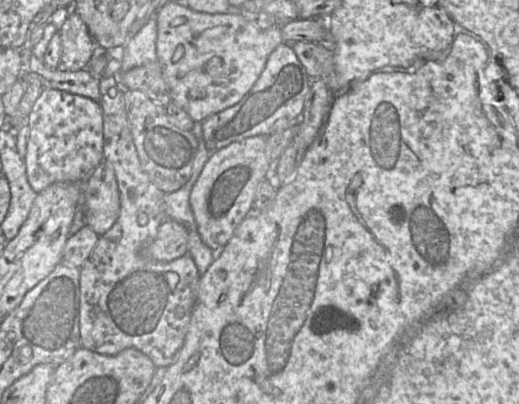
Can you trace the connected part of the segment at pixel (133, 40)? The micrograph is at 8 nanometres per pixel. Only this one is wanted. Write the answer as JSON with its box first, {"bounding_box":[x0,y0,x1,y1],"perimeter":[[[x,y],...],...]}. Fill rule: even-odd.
{"bounding_box":[121,17,157,72],"perimeter":[[[153,17],[141,30],[128,38],[121,51],[121,72],[157,62],[157,22]]]}

